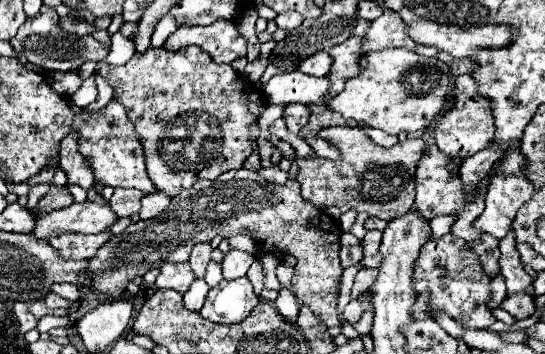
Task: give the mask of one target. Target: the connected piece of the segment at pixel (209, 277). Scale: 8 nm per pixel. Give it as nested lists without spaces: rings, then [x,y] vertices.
[[[209,262],[209,266],[207,266],[207,274],[205,274],[205,278],[203,278],[209,286],[213,286],[213,284],[221,284],[221,280],[223,280],[223,272],[221,272],[221,264],[219,262]]]

